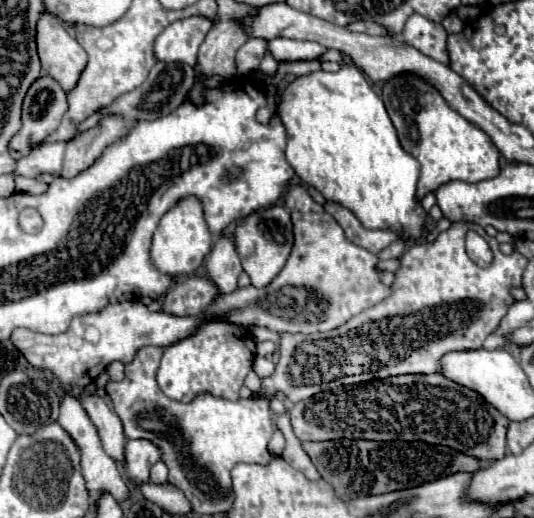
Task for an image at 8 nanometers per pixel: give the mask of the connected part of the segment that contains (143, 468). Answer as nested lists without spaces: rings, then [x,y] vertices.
[[[144,438],[128,440],[124,470],[128,478],[136,486],[140,486],[140,482],[148,482],[148,472],[160,458],[162,458],[162,450],[154,442]]]

